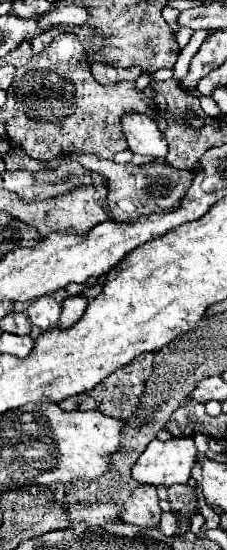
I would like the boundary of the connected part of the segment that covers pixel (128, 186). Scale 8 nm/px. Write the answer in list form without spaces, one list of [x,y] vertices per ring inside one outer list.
[[[72,155],[72,157],[78,159],[84,167],[90,167],[92,171],[98,171],[100,175],[104,175],[104,177],[110,181],[110,189],[108,189],[106,203],[108,203],[108,207],[110,207],[110,211],[112,211],[114,221],[136,221],[136,219],[148,215],[148,213],[154,213],[154,211],[156,211],[156,213],[162,213],[162,211],[174,211],[174,209],[178,209],[180,199],[184,197],[184,193],[188,191],[192,179],[194,179],[192,173],[174,169],[172,165],[168,165],[168,163],[164,163],[164,161],[152,161],[152,163],[146,163],[146,165],[142,165],[142,167],[136,167],[136,165],[132,165],[132,163],[124,163],[124,165],[120,163],[120,165],[118,165],[118,163],[112,163],[112,161],[108,161],[108,159],[98,159],[98,157],[94,157],[94,155],[82,155],[82,157]]]

